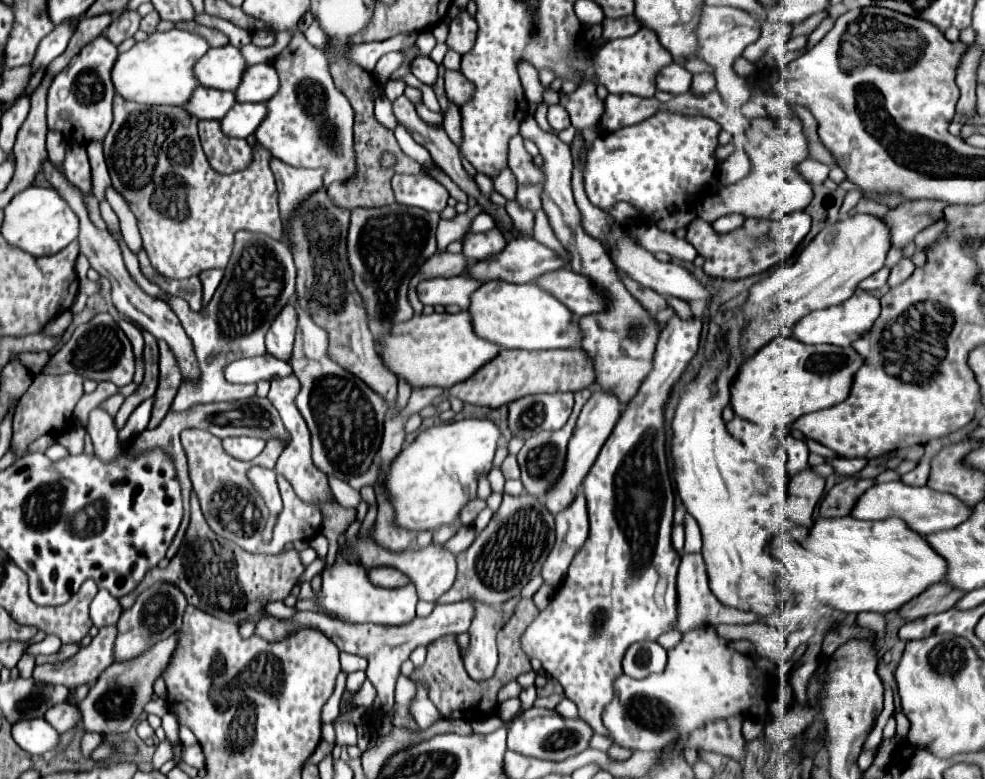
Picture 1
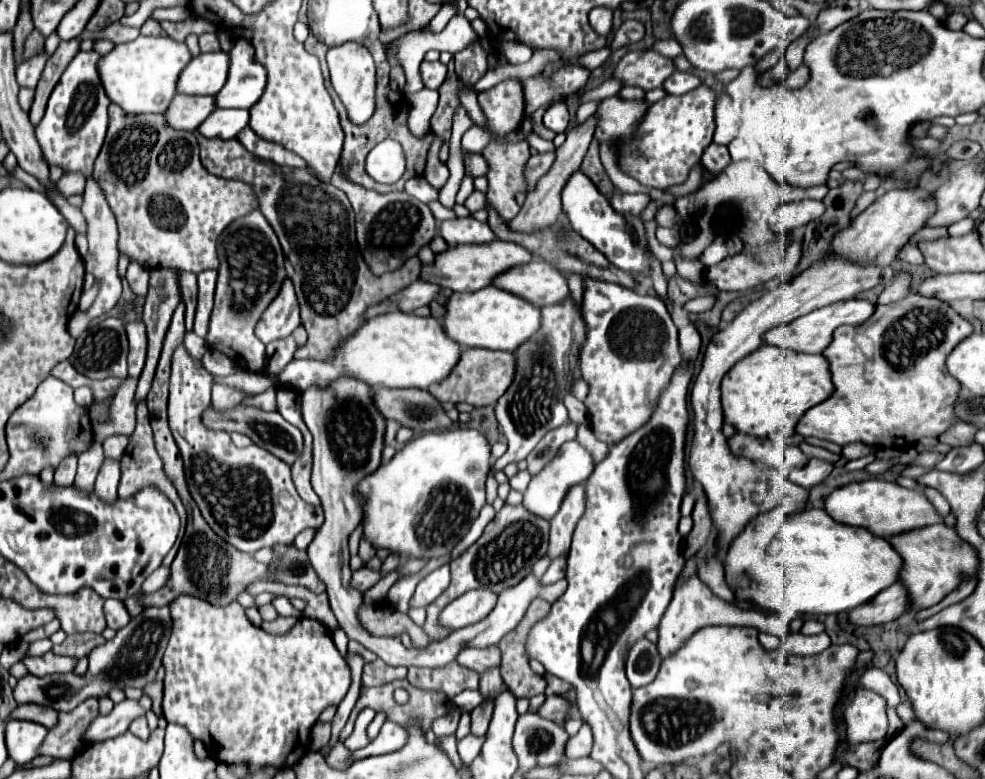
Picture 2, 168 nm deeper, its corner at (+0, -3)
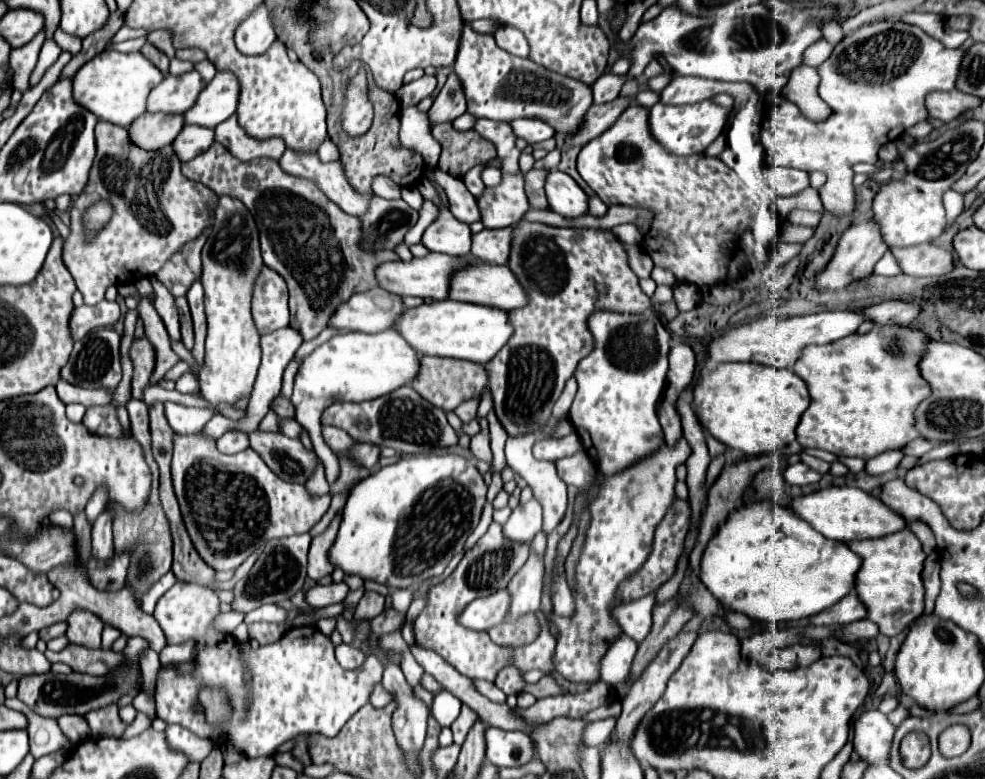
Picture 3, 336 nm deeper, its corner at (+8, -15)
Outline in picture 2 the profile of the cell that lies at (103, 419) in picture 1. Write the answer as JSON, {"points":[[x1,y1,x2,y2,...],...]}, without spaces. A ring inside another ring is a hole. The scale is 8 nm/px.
{"points":[[105,459,99,475,97,475,97,483,95,483,95,495,99,495,101,501,105,503,115,503,117,501,117,485,119,485,119,463,111,463,109,459]]}

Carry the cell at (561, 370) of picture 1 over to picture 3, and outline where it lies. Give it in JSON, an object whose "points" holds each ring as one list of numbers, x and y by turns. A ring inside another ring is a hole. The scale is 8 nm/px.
{"points":[[423,357,423,367,421,373,415,377,411,387,427,399,431,405,443,409,445,413,457,409,463,401,481,397,485,389,489,387,487,371,483,365,473,363,473,361,461,361,461,359,449,359,449,357]]}

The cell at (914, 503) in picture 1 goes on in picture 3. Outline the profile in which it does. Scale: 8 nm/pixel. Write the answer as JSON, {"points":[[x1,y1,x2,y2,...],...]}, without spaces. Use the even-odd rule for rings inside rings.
{"points":[[827,487,823,491,795,499,791,507,797,515,809,521,811,527,815,527,815,531,821,531,827,539,837,541,877,539,897,533,909,525,903,515,895,513,891,507,881,503,879,497,873,497,871,493,865,493,857,487]]}

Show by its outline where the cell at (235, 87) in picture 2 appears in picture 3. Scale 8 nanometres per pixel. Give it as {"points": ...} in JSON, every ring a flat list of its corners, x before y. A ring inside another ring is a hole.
{"points":[[219,71,213,81,203,89,195,107,185,113,187,125,201,125,201,127,217,127,231,115,235,115,239,105,239,91,241,83,229,71]]}

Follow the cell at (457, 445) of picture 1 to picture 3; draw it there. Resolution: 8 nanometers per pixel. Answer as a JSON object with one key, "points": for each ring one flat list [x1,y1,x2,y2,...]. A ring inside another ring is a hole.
{"points":[[431,453,403,457,397,463,371,473,351,489,335,545,331,547,331,563,345,573,373,579,387,587,409,587,429,577,439,577,477,527,485,505,485,493,487,483,483,481,483,475,461,455]]}

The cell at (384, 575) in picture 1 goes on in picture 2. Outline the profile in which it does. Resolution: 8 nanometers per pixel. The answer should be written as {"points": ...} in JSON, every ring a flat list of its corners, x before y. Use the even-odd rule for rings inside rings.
{"points":[[361,567,361,569,353,571,353,575,351,575,351,587,355,587,355,589,361,591,361,593,365,593,365,591,367,591,371,585,375,585,379,579,381,579,379,571,371,571,371,569,367,569,367,567]]}

